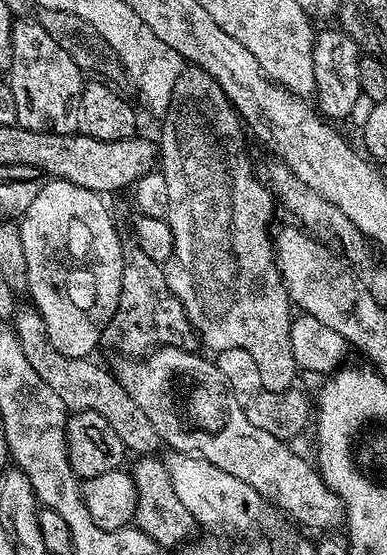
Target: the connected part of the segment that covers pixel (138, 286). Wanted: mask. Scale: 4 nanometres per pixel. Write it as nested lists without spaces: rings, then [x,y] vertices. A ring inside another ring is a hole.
[[[135,240],[122,241],[121,251],[123,280],[119,304],[105,328],[104,341],[109,341],[121,356],[145,356],[162,346],[192,347],[195,331],[183,312],[183,306],[168,287],[162,263],[151,260]]]

